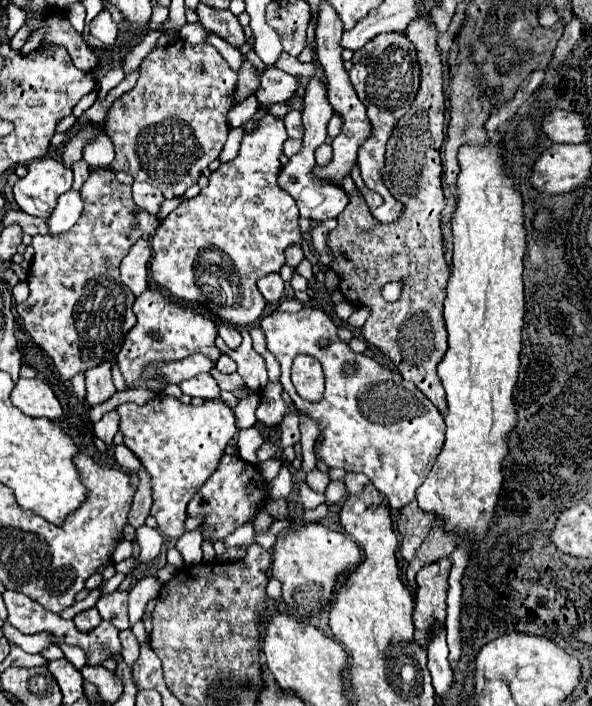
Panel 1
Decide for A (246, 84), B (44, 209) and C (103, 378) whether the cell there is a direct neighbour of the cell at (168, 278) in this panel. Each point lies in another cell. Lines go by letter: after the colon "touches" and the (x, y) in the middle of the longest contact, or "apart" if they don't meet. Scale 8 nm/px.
A: apart
B: apart
C: apart

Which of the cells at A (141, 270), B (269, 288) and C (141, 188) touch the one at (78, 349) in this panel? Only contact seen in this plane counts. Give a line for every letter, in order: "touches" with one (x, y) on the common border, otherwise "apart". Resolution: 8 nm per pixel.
A: touches (119, 270)
B: apart
C: touches (138, 205)

